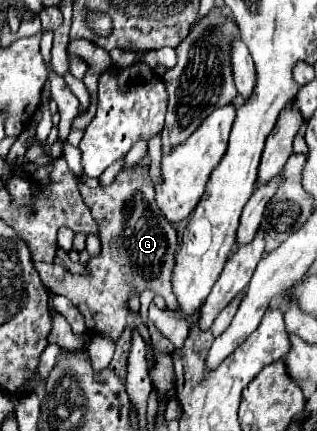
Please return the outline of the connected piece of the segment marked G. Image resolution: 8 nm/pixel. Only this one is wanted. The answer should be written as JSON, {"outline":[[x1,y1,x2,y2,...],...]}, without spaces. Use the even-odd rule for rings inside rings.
{"outline":[[143,156,135,166,123,166,117,178,109,186,95,190,87,188,85,180,77,176,83,202,93,212,101,228,101,254,89,260,89,276,77,276,59,264,35,264,41,282,55,294,71,300,71,304,83,314,87,330,119,338,127,326,127,298,129,294,141,294,151,288,155,294,167,296,167,306,175,310,177,300,171,292,173,258,177,252,177,234,173,226,161,218,161,210,155,202,153,182,149,178,151,156]]}

